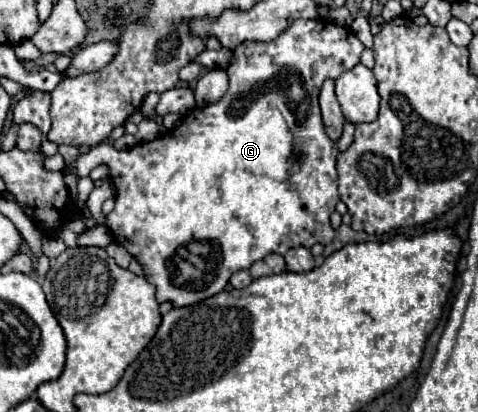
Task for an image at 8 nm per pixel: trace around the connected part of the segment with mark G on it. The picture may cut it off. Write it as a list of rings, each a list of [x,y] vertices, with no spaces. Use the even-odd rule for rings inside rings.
[[[319,19],[319,21],[295,21],[295,25],[291,25],[291,29],[287,29],[287,33],[281,33],[275,41],[263,43],[263,41],[245,41],[243,45],[239,45],[233,51],[233,63],[227,67],[227,75],[229,75],[229,91],[225,93],[225,97],[213,105],[207,105],[203,109],[193,109],[189,111],[181,125],[171,129],[167,135],[143,143],[143,145],[135,145],[131,149],[123,149],[117,151],[113,149],[113,145],[97,145],[93,147],[89,153],[85,155],[77,155],[75,161],[65,169],[67,173],[73,173],[75,177],[87,177],[91,169],[95,169],[97,165],[105,163],[111,169],[111,179],[115,183],[117,195],[115,195],[115,209],[107,215],[107,227],[111,231],[111,235],[115,237],[115,243],[119,243],[121,247],[125,247],[133,259],[139,261],[139,265],[145,269],[147,273],[147,281],[151,285],[155,285],[157,291],[157,301],[165,303],[171,301],[173,307],[187,307],[193,303],[199,303],[203,299],[209,299],[217,293],[221,293],[231,275],[241,271],[241,269],[249,269],[255,261],[263,259],[269,253],[277,253],[277,255],[285,255],[285,251],[293,249],[293,247],[313,247],[315,243],[323,243],[327,245],[335,231],[329,225],[329,217],[335,211],[335,205],[339,203],[339,193],[337,193],[337,171],[335,171],[335,157],[339,153],[339,149],[335,147],[333,139],[327,135],[323,121],[321,121],[321,113],[319,113],[319,91],[325,79],[337,79],[343,71],[351,69],[353,65],[359,63],[361,51],[363,51],[363,43],[355,37],[355,33],[345,27],[339,25],[331,25],[331,21],[327,19]],[[295,77],[299,81],[299,85],[305,91],[305,97],[287,97],[283,87],[289,87],[289,79]]]

